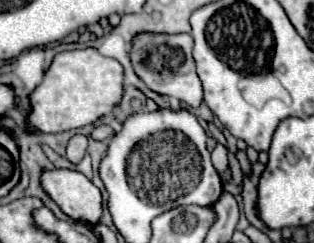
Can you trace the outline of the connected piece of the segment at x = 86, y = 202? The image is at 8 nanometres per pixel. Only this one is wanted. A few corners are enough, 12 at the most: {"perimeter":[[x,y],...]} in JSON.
{"perimeter":[[44,169],[44,191],[74,221],[94,225],[102,195],[74,169]]}

